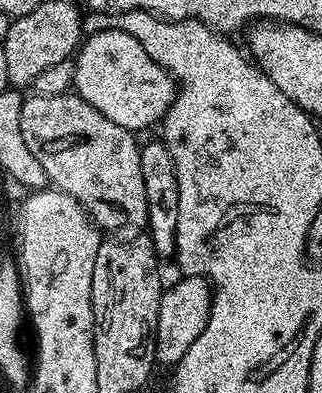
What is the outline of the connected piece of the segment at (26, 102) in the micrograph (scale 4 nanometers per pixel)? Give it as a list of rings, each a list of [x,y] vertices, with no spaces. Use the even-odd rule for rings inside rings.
[[[31,93],[23,100],[23,108],[21,109],[21,137],[25,137],[25,145],[29,148],[29,153],[33,153],[33,157],[37,157],[37,162],[41,164],[41,169],[45,169],[48,184],[52,188],[65,192],[69,197],[73,197],[79,202],[87,215],[96,227],[107,233],[119,233],[122,227],[135,227],[131,229],[143,229],[147,226],[147,198],[145,197],[145,177],[141,177],[141,157],[139,156],[140,140],[132,132],[121,129],[121,125],[117,125],[114,121],[109,121],[109,117],[105,117],[101,113],[97,113],[97,109],[93,109],[93,105],[89,105],[80,95],[74,93],[64,93],[61,95],[40,95]]]

